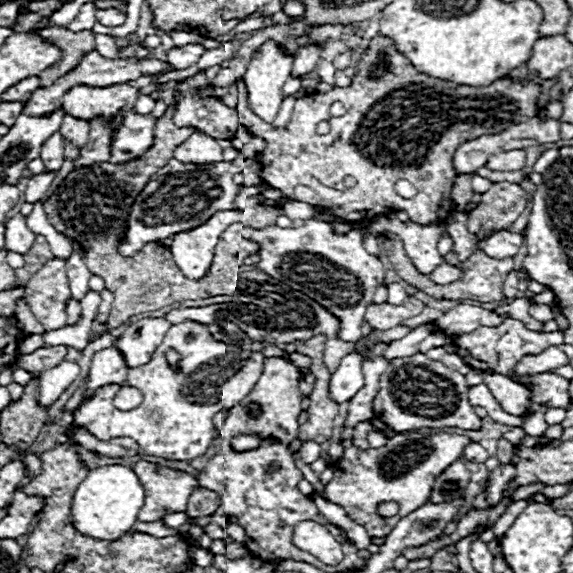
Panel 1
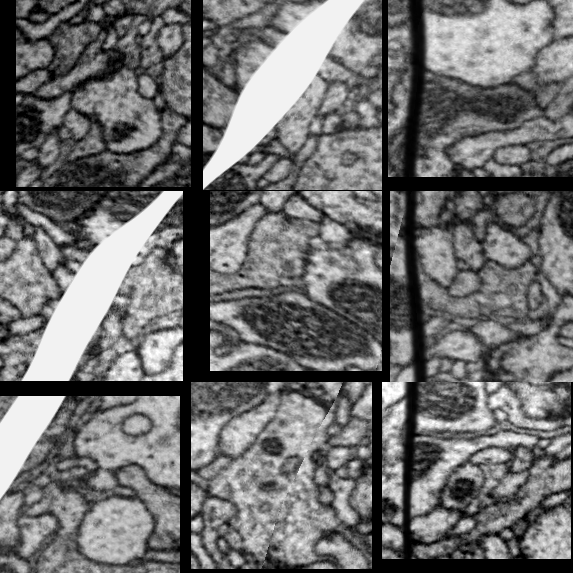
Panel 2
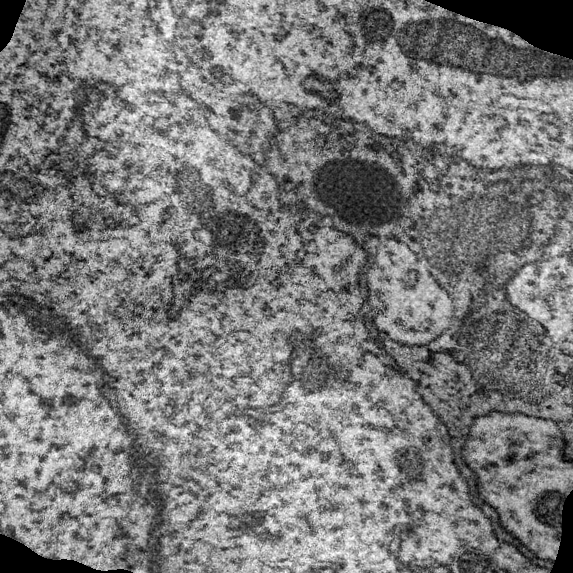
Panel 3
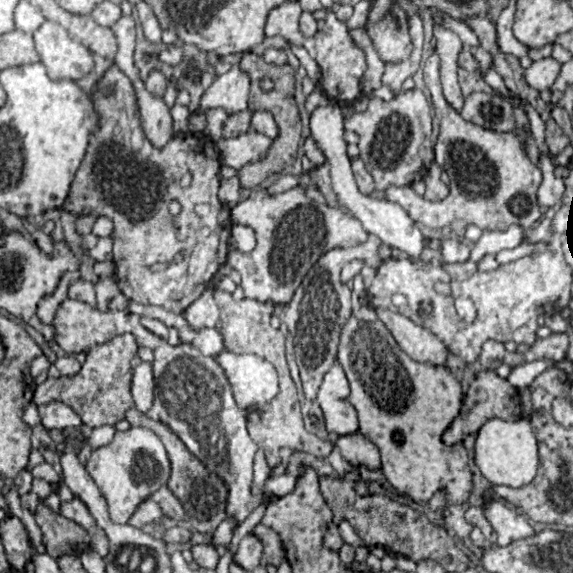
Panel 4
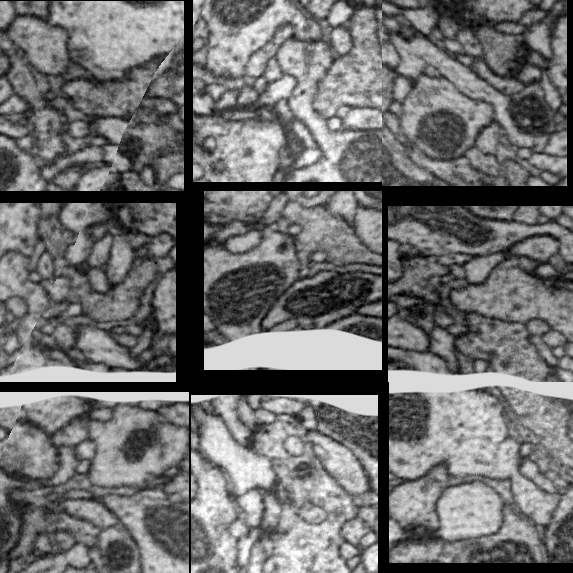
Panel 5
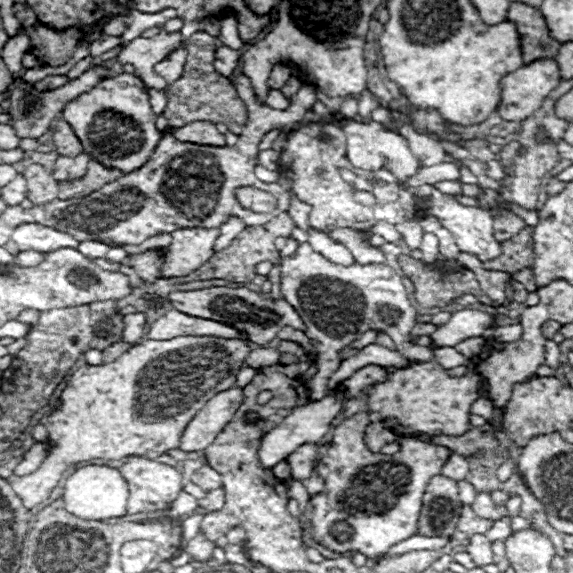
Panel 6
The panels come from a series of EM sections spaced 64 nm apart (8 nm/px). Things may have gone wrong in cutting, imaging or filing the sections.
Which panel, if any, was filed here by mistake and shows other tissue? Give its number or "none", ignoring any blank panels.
3

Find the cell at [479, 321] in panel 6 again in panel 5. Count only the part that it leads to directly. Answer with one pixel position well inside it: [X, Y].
[98, 347]

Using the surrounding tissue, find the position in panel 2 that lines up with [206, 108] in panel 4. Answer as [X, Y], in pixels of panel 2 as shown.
[480, 216]

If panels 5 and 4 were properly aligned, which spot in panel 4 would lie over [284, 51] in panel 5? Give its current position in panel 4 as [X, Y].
[69, 308]

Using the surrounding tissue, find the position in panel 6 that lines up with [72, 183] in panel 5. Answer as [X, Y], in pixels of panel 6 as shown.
[502, 226]

